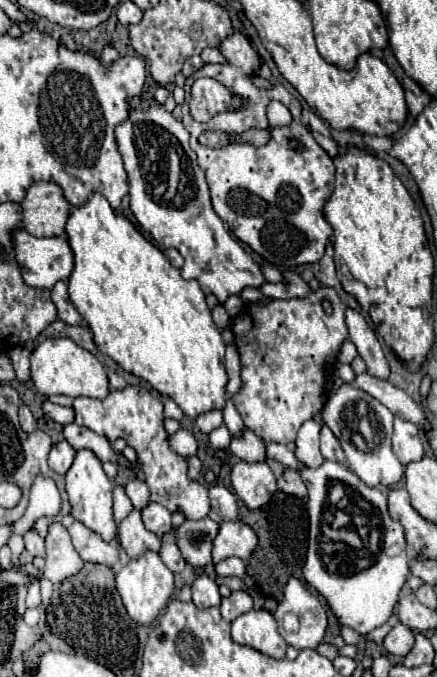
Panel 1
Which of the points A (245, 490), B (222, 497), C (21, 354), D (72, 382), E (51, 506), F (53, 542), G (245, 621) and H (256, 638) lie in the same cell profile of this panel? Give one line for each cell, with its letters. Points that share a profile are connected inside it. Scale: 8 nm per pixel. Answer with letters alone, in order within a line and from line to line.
A
B
C
D
E
F
G H

